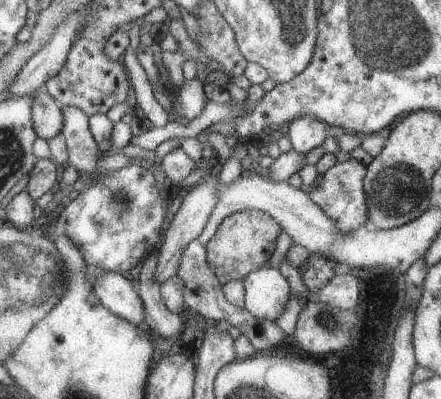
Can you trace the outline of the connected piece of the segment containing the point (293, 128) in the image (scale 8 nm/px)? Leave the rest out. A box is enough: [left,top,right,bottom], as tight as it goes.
[282,116,328,155]

